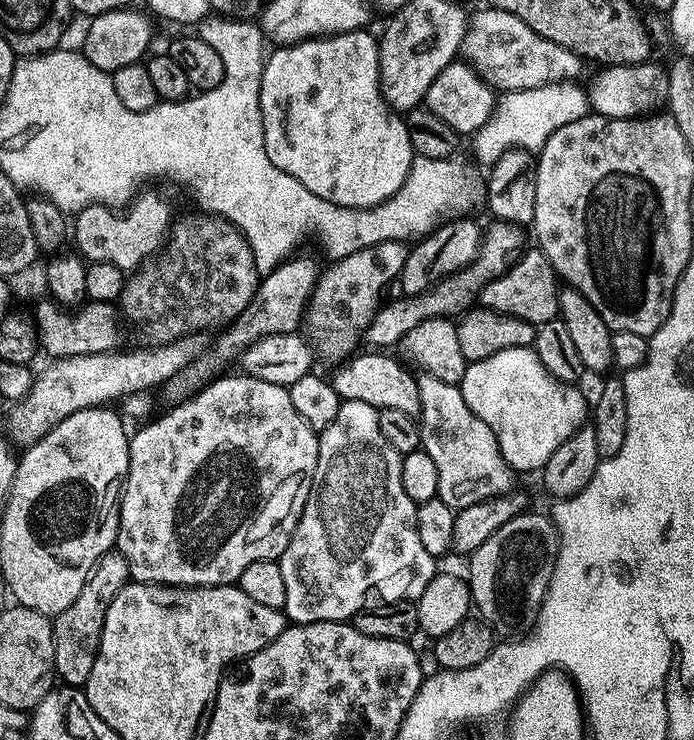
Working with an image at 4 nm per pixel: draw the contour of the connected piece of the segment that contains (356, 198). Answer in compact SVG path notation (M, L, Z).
M368 30L346 32L337 36L328 36L323 39L303 40L289 47L277 47L276 53L269 55L264 62L264 73L260 83L260 113L262 114L262 130L264 131L264 145L266 154L278 170L290 174L290 178L298 178L310 194L322 198L331 204L337 204L343 208L373 208L375 204L381 204L384 200L397 192L406 182L409 170L412 169L412 157L414 155L410 146L410 134L408 125L399 115L393 113L388 103L384 101L380 93L380 46L377 37L371 36Z

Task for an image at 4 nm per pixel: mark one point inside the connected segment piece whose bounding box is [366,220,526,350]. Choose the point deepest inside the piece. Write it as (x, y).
(502, 244)

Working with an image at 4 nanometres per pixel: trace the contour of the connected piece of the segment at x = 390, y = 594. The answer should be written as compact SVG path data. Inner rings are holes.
M346 400L340 405L340 409L326 428L319 433L320 453L316 469L312 475L312 489L308 495L306 506L302 510L300 520L296 528L287 537L284 545L284 553L279 558L282 578L286 581L286 602L283 611L287 619L292 624L317 624L323 620L335 620L337 622L351 621L357 612L363 612L369 603L368 595L376 591L380 598L388 602L406 600L415 602L419 600L422 590L437 575L437 561L422 546L422 541L418 538L418 526L416 525L416 504L410 498L406 498L406 490L402 490L402 470L400 469L401 453L392 449L390 442L382 435L382 430L378 430L378 409L375 403L366 400Z

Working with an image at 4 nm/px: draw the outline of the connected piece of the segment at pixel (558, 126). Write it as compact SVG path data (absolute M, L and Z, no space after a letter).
M559 82L543 84L530 90L503 93L495 101L488 121L471 137L472 152L476 155L477 162L485 166L494 165L510 147L539 153L554 130L562 130L562 126L589 115L588 95L578 85L576 82Z

